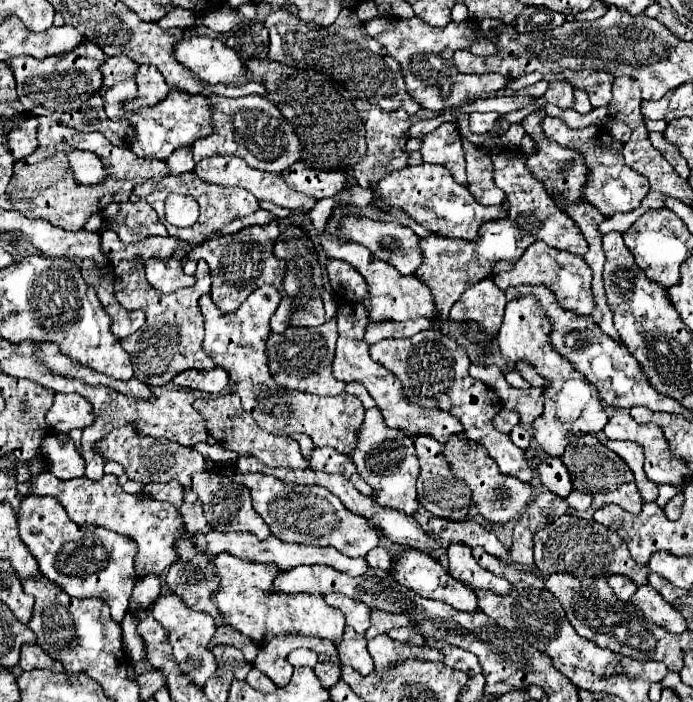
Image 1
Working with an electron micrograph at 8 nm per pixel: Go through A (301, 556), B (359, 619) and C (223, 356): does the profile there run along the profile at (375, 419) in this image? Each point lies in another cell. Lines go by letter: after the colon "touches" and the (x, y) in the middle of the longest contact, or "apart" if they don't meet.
A: apart
B: apart
C: touches (357, 430)

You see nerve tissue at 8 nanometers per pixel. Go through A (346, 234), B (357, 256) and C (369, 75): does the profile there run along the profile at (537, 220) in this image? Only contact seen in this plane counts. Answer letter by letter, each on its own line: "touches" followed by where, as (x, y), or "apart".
A: touches (422, 256)
B: touches (429, 293)
C: apart

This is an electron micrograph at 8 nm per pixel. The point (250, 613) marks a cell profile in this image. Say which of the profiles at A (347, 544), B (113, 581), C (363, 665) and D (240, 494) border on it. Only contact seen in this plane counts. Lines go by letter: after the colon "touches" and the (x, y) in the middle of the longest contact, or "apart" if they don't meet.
A: apart
B: apart
C: touches (342, 636)
D: apart

